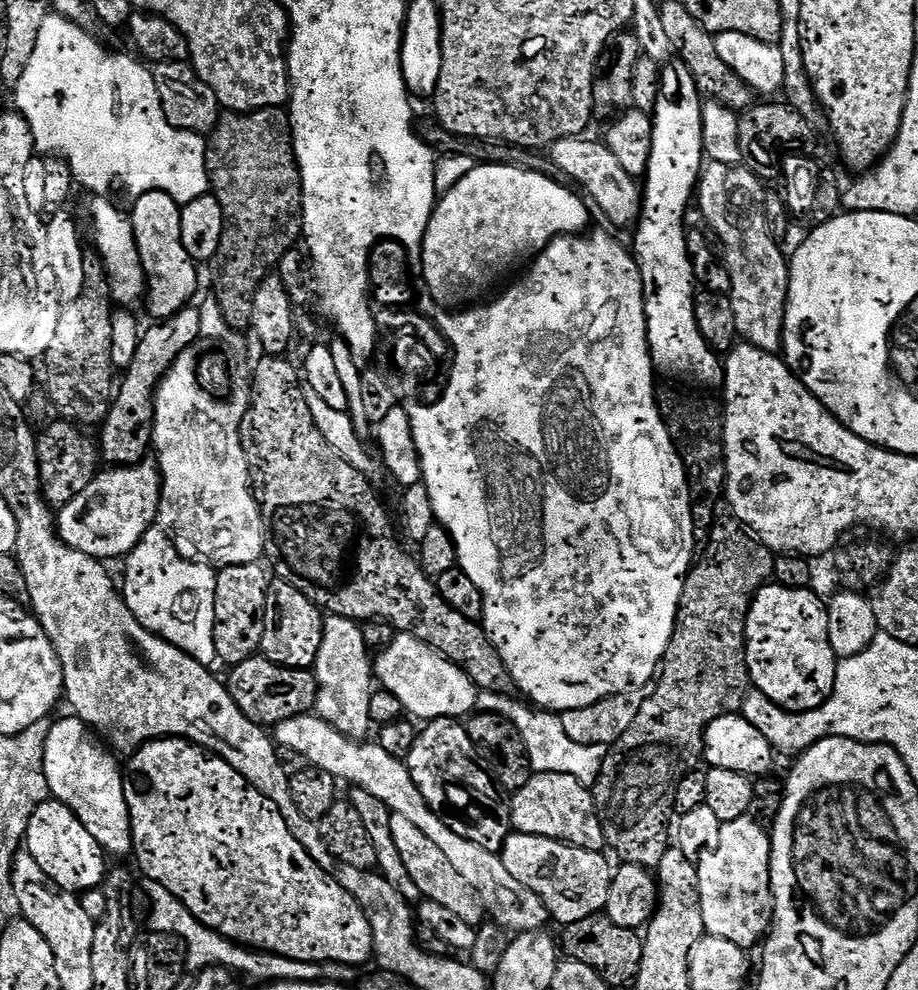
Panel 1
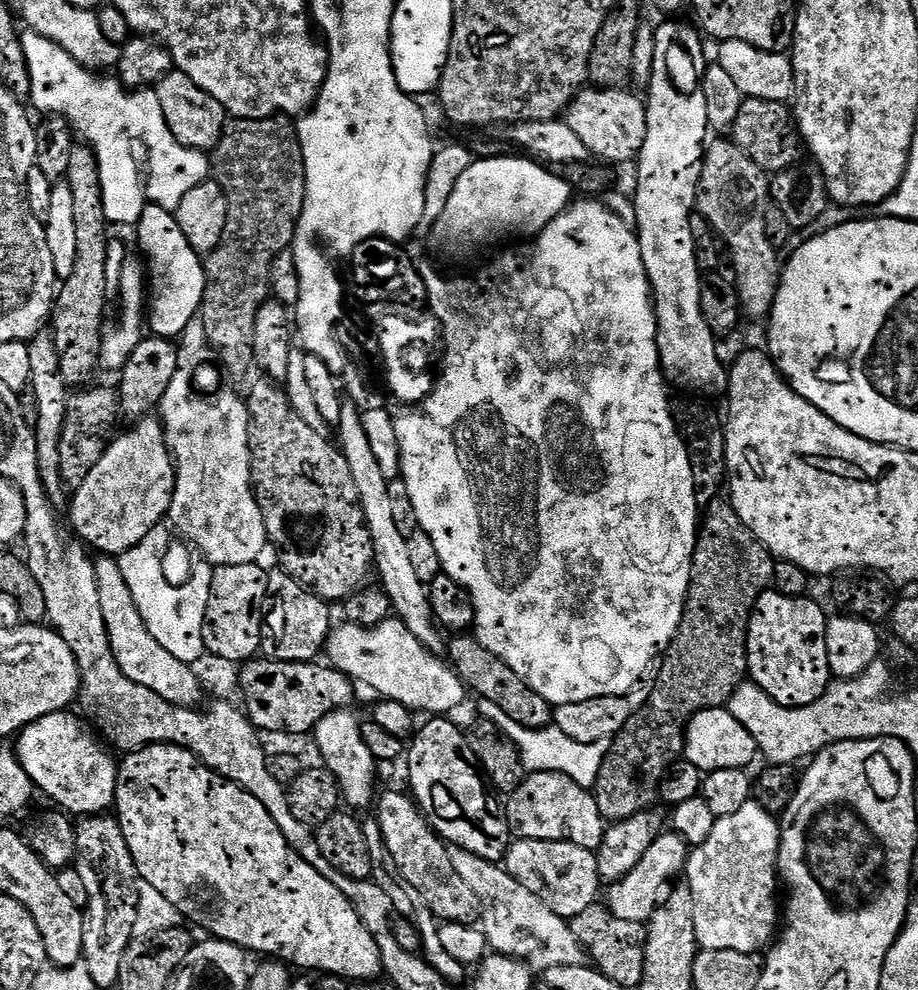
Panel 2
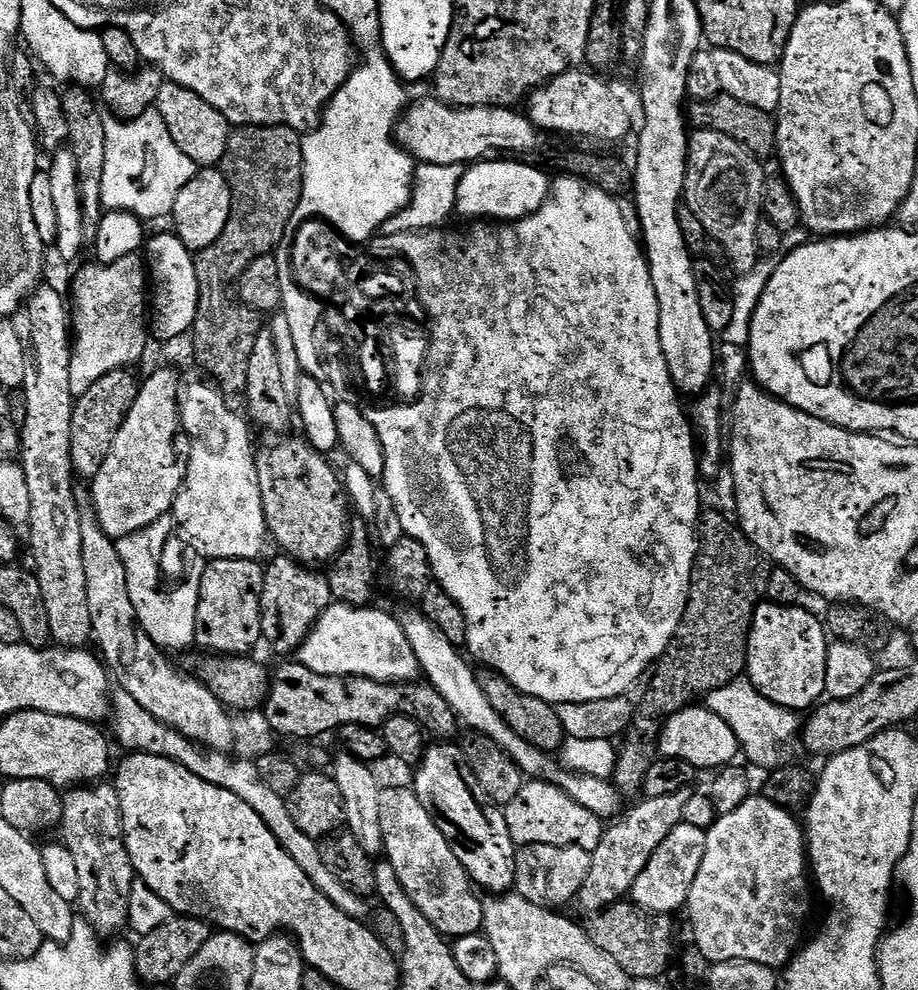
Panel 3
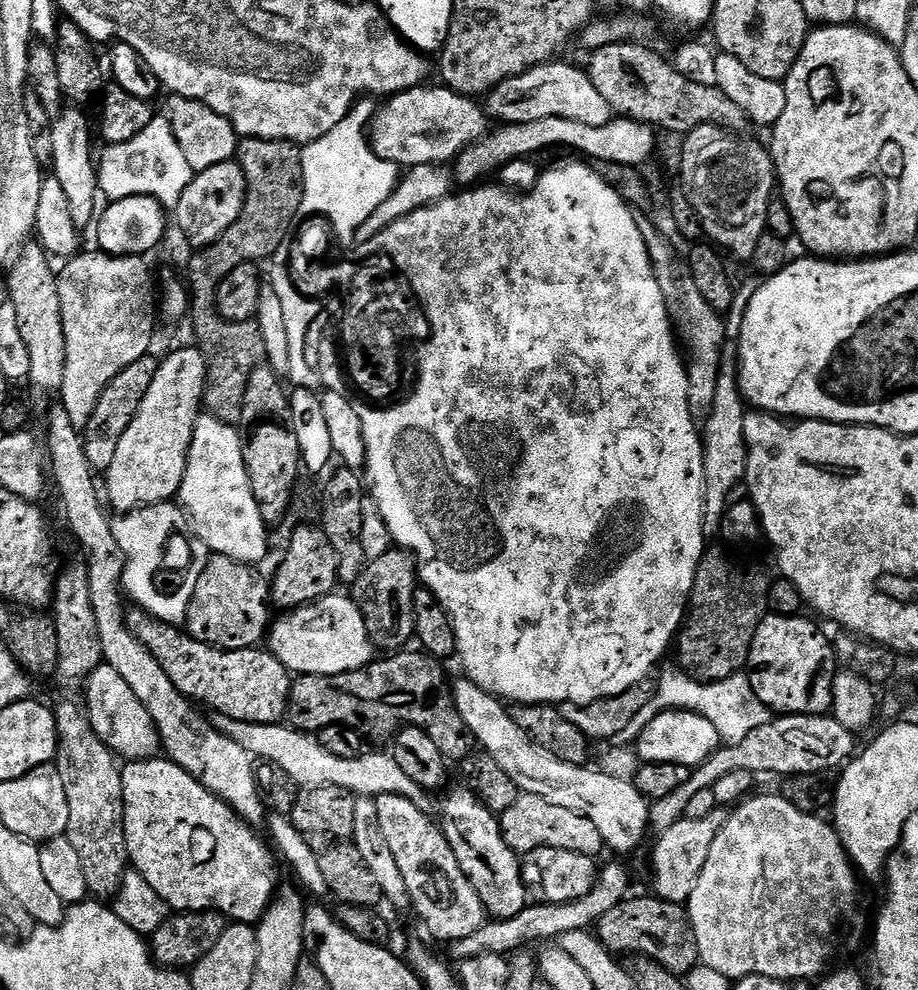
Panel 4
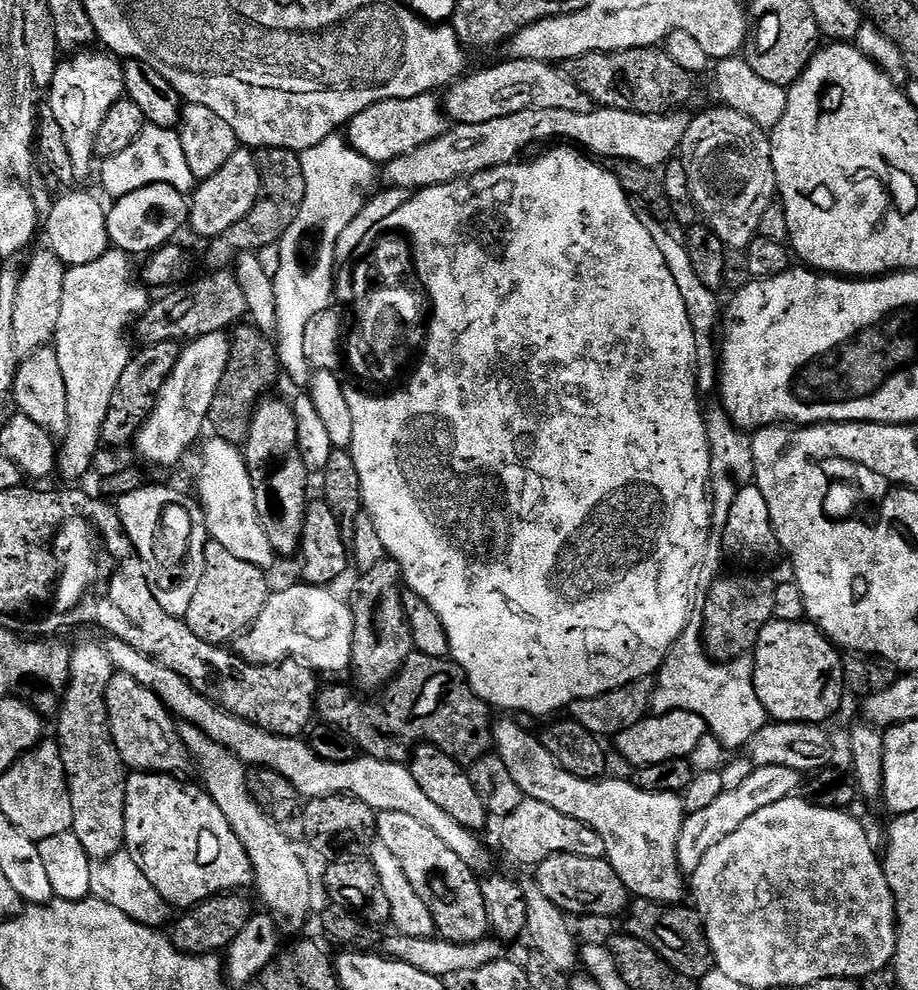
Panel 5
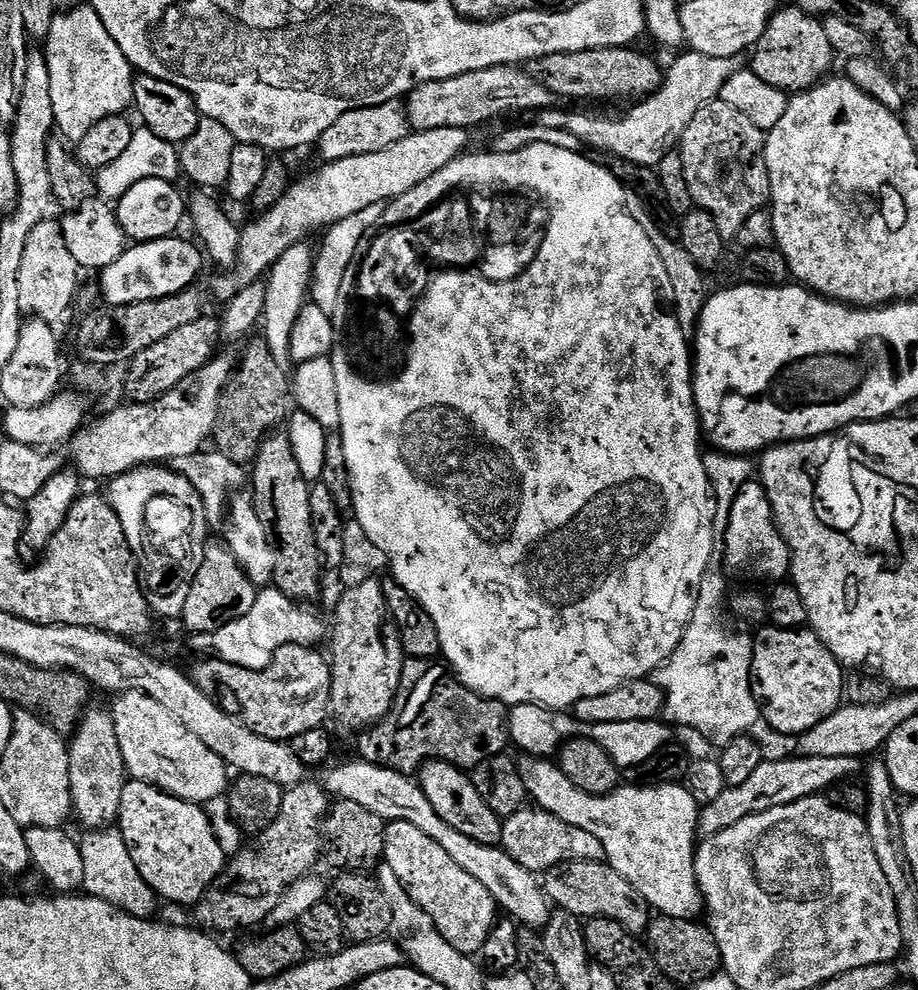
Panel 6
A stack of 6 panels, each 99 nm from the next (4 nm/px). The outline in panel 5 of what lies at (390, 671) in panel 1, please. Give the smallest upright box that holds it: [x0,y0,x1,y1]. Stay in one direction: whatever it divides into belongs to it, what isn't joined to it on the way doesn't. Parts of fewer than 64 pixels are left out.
[235,582,352,674]

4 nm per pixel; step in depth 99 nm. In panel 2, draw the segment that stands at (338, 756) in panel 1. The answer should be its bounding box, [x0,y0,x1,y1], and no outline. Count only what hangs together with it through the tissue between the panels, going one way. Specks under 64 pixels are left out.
[449,847,586,970]

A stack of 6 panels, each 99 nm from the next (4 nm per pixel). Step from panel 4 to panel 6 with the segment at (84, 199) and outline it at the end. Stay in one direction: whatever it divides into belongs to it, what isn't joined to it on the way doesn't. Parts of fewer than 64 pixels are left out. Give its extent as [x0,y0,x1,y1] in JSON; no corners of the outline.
[42,2,136,142]

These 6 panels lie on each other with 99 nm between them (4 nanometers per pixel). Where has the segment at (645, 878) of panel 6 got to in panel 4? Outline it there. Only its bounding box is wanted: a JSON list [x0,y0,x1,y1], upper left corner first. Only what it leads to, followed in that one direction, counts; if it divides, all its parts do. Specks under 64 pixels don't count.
[452,678,650,852]

